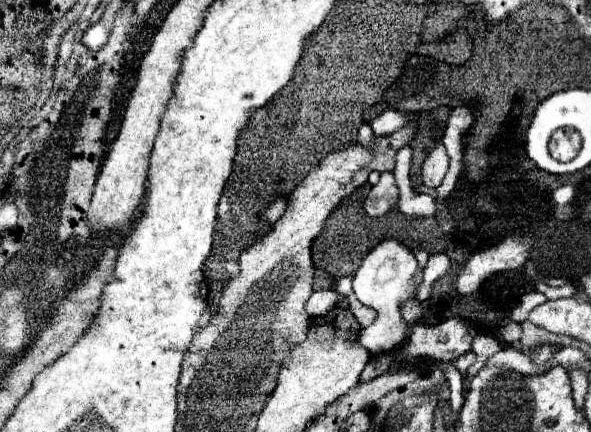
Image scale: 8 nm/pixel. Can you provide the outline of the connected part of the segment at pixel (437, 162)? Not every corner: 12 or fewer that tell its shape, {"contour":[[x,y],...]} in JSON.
{"contour":[[440,143],[422,163],[426,187],[438,187],[448,171]]}

